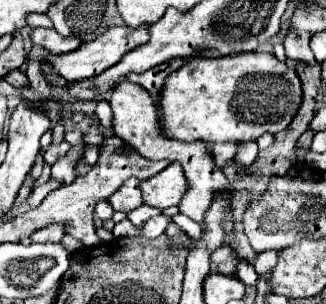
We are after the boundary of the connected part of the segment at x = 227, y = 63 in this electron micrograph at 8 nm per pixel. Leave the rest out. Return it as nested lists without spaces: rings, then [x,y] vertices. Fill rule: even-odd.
[[[236,53],[218,59],[192,57],[168,75],[158,101],[160,129],[178,141],[256,141],[262,133],[278,133],[290,125],[302,101],[294,67],[280,63],[274,53]]]

